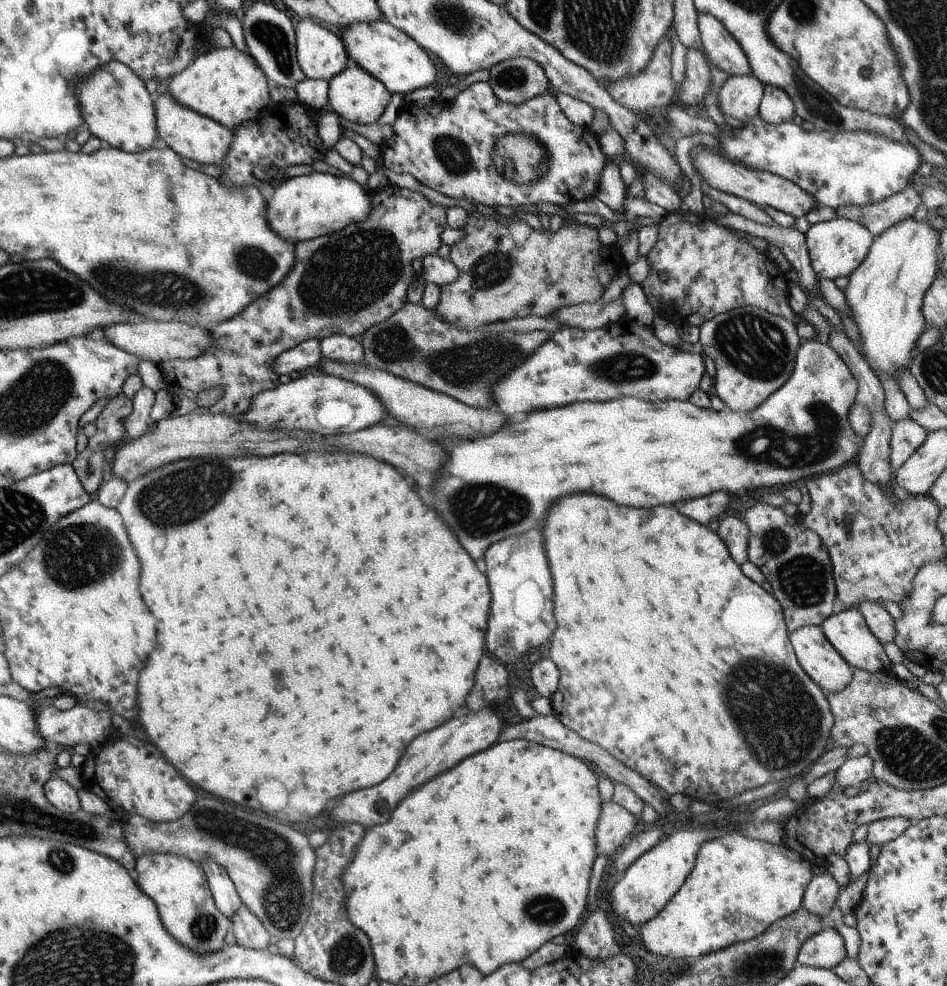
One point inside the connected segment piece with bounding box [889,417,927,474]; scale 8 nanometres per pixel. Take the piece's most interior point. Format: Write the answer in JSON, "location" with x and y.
{"location":[906,436]}

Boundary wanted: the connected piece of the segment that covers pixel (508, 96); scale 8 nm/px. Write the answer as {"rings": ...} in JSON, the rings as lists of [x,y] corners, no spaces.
{"rings":[[[525,57],[505,59],[494,64],[489,70],[487,84],[499,101],[512,105],[543,95],[549,88],[541,66]]]}

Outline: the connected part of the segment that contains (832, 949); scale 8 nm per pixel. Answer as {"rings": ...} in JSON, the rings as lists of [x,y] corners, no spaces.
{"rings":[[[829,923],[805,939],[796,954],[797,964],[820,969],[832,969],[845,958],[843,939]]]}

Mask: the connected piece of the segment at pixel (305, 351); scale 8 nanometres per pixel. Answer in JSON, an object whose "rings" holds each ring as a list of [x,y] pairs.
{"rings":[[[315,337],[306,338],[293,348],[275,357],[270,369],[279,377],[281,374],[301,372],[307,368],[317,368],[321,358],[319,340]]]}

